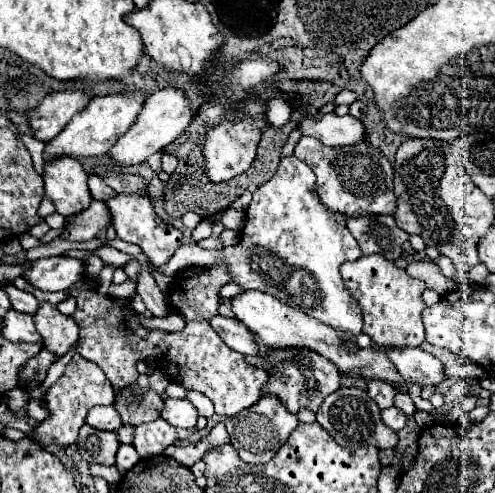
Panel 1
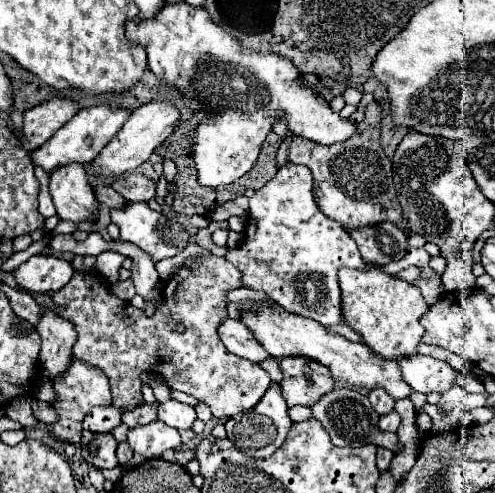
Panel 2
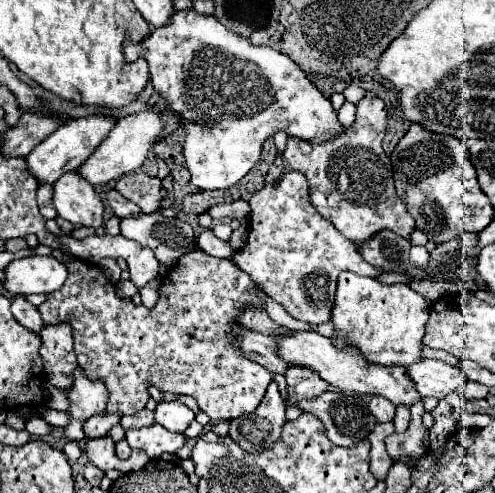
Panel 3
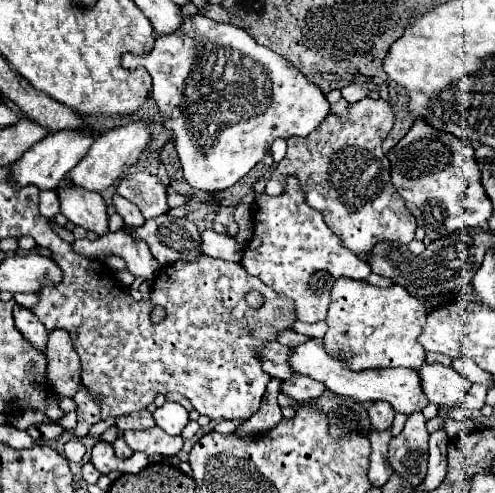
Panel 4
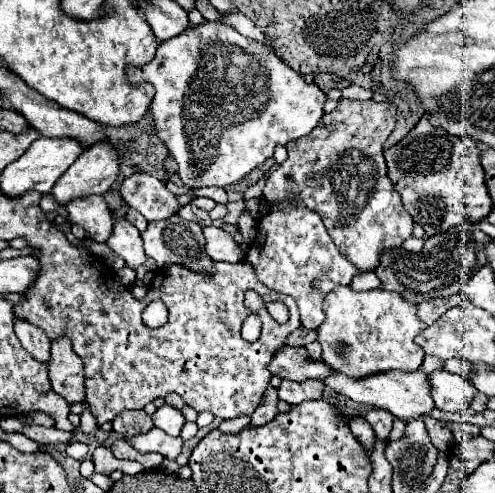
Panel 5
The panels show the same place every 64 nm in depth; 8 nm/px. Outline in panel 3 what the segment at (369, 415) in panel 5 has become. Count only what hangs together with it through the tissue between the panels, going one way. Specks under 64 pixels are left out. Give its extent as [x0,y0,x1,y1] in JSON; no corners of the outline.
[368,396,396,422]

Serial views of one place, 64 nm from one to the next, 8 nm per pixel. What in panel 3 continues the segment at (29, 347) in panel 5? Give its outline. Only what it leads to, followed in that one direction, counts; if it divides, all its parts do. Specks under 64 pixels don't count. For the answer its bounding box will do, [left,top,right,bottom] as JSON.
[12,296,44,334]

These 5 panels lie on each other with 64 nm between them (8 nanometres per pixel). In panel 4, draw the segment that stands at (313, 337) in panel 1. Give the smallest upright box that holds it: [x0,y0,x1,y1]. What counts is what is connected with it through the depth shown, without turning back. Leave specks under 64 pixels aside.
[290,338,428,414]

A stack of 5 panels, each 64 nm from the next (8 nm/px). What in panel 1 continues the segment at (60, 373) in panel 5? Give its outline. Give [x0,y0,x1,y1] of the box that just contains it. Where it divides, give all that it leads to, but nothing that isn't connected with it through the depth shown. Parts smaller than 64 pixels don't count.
[34,302,78,360]

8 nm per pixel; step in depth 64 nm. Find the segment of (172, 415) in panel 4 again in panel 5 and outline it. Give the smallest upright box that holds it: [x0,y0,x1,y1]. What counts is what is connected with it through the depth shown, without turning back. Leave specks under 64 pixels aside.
[152,404,186,436]

